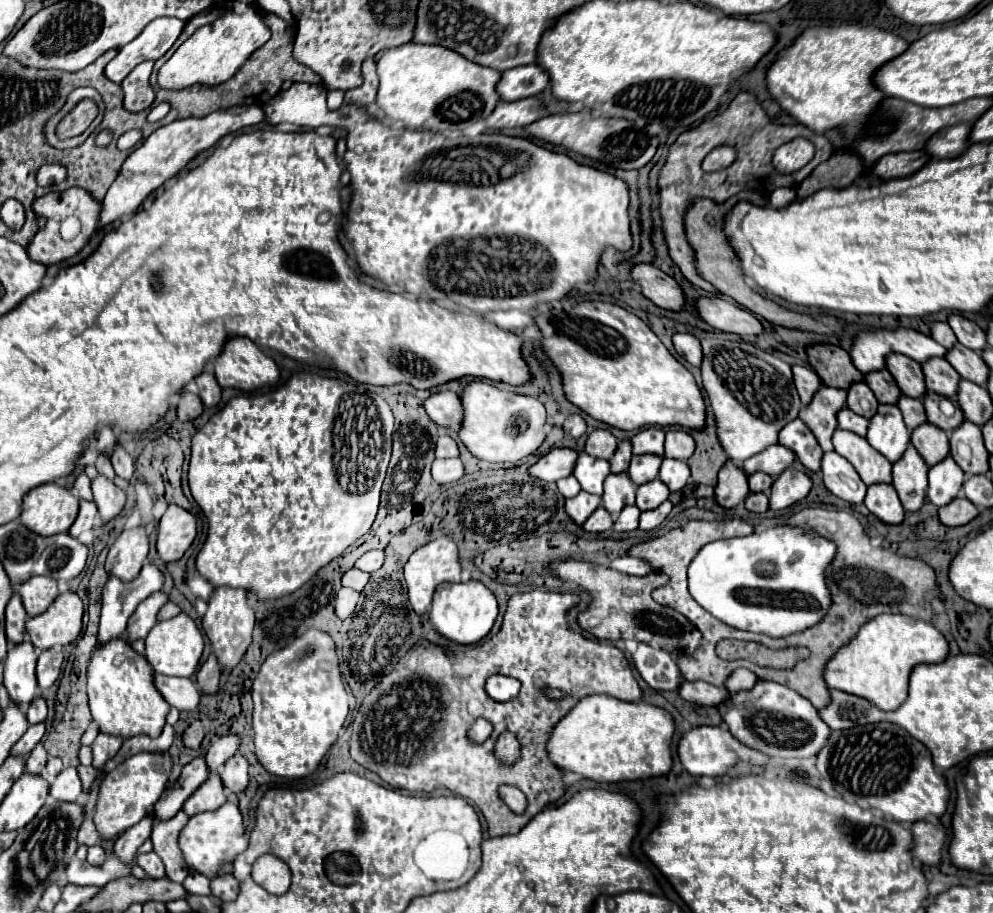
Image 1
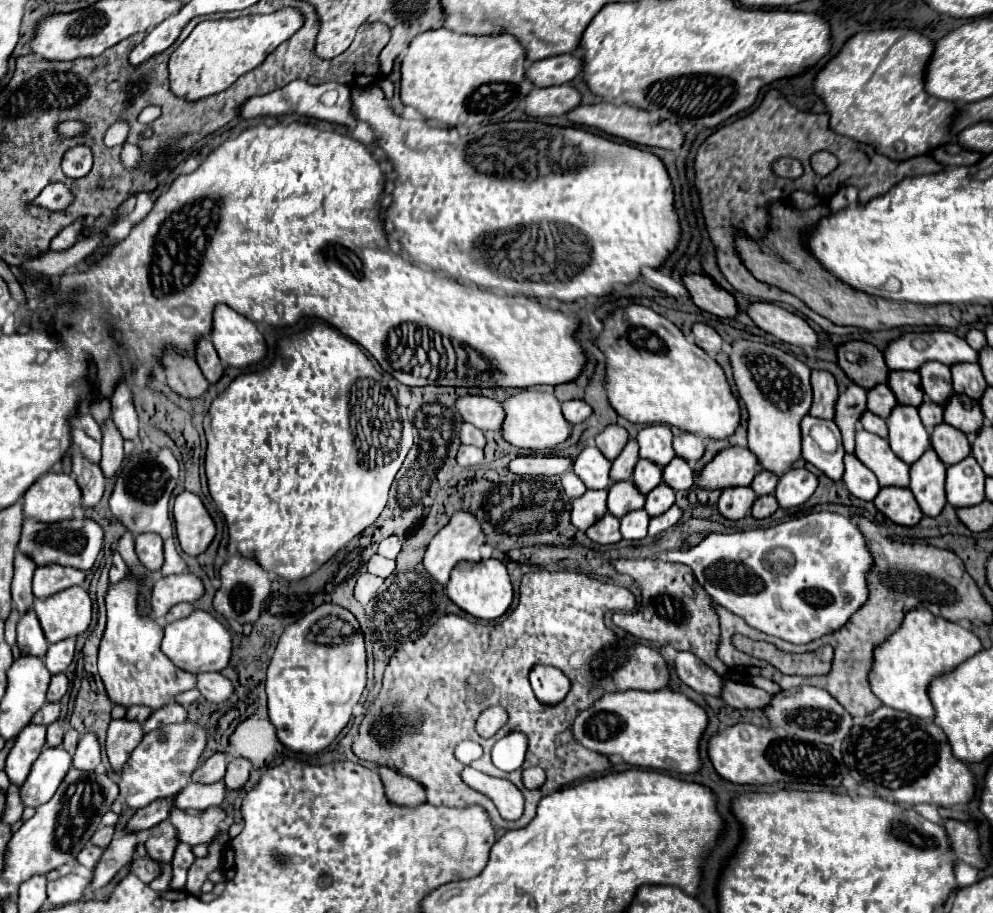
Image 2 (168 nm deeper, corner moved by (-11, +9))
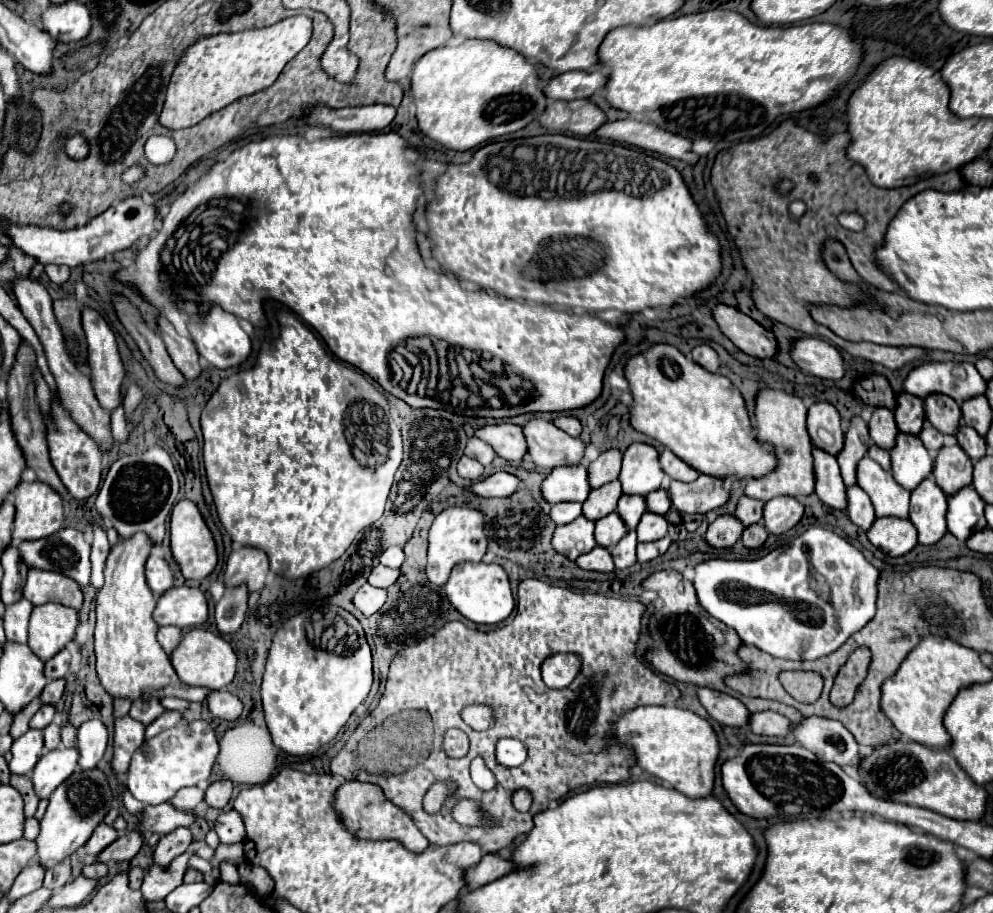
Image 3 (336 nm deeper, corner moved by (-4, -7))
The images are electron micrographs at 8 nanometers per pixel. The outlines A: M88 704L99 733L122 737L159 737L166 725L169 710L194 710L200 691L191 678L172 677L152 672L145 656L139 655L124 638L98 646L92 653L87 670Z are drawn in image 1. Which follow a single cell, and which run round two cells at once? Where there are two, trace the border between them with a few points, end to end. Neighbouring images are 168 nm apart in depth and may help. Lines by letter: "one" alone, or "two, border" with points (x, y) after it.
A: two, border (153, 672), (152, 683), (171, 708)

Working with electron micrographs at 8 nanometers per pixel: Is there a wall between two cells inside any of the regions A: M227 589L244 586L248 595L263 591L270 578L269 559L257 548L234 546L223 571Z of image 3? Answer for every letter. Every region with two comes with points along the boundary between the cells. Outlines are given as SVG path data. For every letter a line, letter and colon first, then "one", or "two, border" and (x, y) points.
A: one

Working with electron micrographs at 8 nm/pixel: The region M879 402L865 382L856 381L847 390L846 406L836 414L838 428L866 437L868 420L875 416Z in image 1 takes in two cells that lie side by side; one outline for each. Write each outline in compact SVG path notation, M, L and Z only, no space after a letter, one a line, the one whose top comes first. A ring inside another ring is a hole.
M856 381L855 384L851 384L850 389L847 390L846 406L848 409L851 409L852 412L870 420L870 417L875 416L879 402L877 402L873 391L867 387L865 382Z
M847 406L840 409L840 411L836 414L836 419L838 428L856 433L860 437L866 437L868 419L865 419L865 417L859 416L857 413L852 412Z

